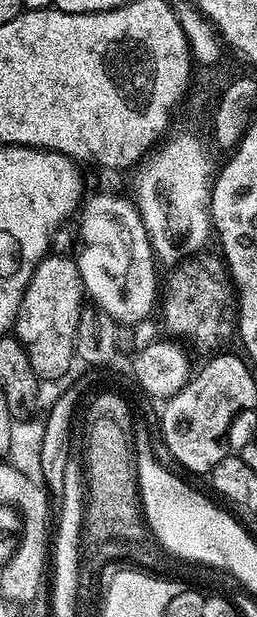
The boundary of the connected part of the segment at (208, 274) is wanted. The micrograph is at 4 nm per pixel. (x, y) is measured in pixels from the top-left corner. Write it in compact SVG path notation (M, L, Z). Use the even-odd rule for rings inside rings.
M207 251L200 252L198 255L192 255L190 257L184 258L183 261L178 263L170 270L171 273L167 277L167 286L162 286L161 289L161 309L163 305L163 321L165 324L167 324L167 329L172 338L178 339L180 342L186 343L188 346L189 344L192 345L195 349L215 349L211 351L219 351L224 348L223 345L226 343L227 340L230 339L230 337L234 338L237 333L237 290L231 280L231 274L222 258L222 256L215 255L215 257L210 257L209 254L207 254Z

